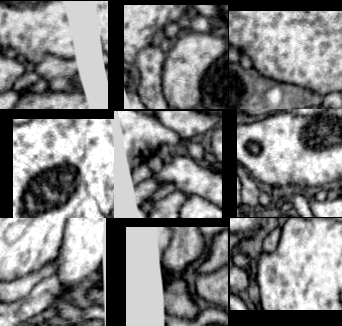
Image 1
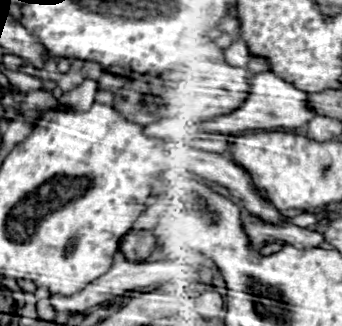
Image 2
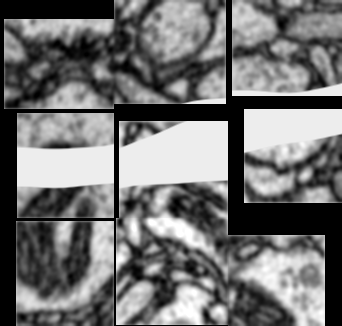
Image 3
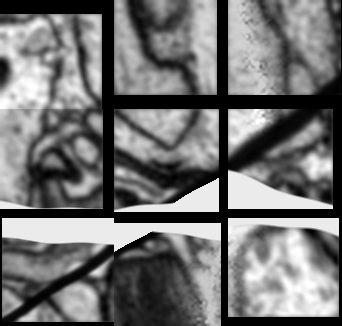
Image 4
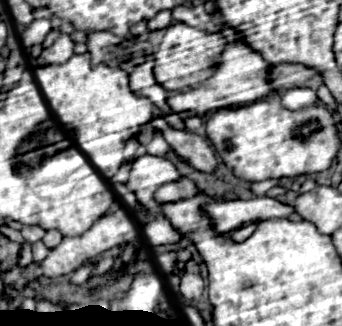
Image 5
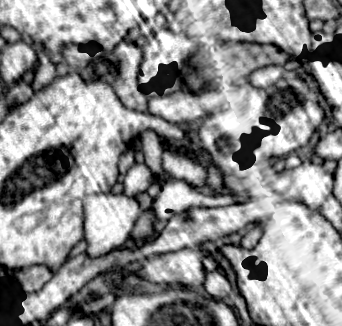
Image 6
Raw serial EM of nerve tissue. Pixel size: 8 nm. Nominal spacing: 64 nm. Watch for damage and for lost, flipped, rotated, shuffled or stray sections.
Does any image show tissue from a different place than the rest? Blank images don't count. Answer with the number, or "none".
4

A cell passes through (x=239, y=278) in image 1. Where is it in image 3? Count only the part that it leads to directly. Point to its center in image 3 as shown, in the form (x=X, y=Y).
(x=219, y=314)

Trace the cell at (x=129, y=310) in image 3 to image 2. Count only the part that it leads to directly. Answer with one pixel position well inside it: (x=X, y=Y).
(x=152, y=305)

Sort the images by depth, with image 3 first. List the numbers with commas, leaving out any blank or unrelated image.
3, 2, 5, 6, 1

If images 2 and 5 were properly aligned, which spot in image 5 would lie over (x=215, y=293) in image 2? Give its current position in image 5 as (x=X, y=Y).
(x=195, y=276)

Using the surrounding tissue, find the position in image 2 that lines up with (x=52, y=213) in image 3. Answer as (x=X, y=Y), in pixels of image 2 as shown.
(x=40, y=211)

